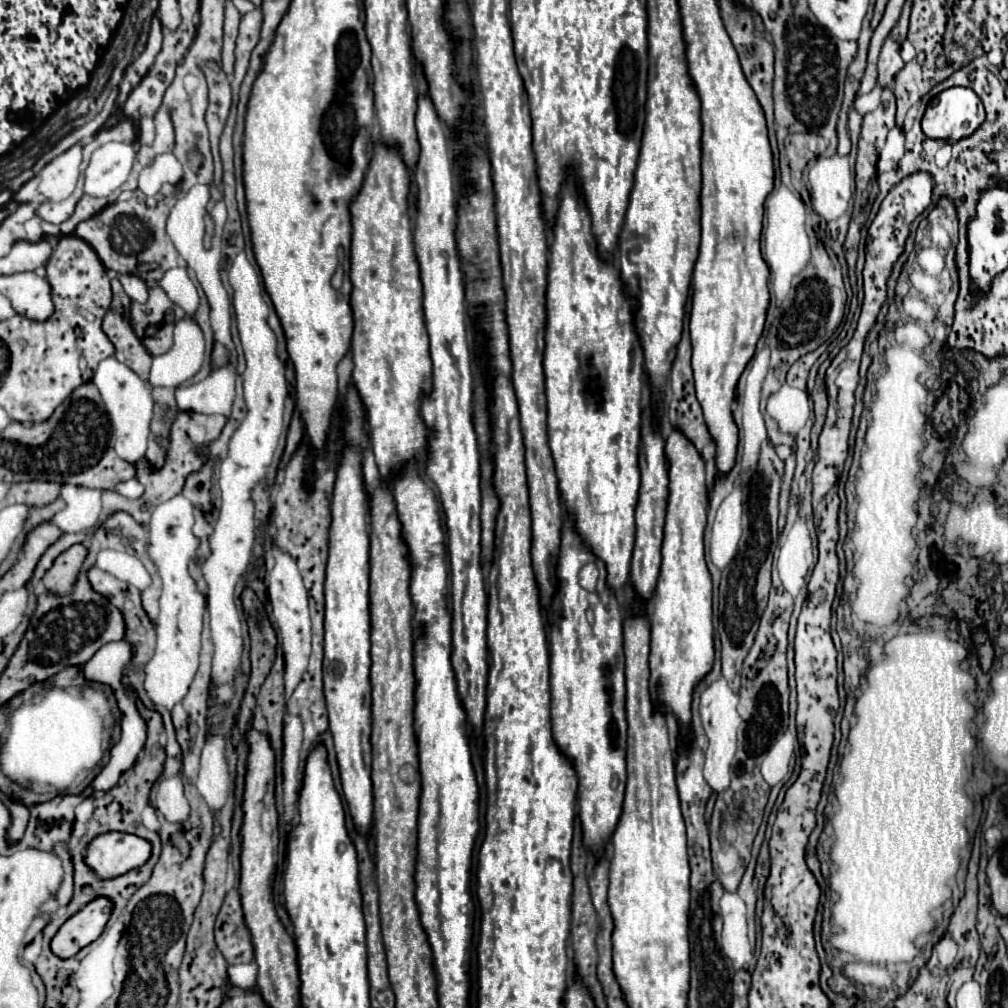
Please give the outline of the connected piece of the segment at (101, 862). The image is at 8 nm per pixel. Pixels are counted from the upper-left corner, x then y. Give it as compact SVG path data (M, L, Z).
M107 831L95 837L85 855L85 863L101 877L111 879L115 875L123 875L135 867L141 867L151 855L151 843L143 837Z

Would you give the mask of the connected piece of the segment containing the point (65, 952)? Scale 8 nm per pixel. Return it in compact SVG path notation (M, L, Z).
M95 897L79 913L69 917L51 941L51 949L55 951L55 955L67 959L95 941L103 933L103 927L111 917L111 909L111 899Z

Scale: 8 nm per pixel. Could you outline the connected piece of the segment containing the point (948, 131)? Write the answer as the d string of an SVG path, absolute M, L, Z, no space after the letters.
M951 87L937 95L937 101L931 103L923 115L923 133L929 139L953 139L959 141L963 137L969 137L981 123L985 121L983 103L977 97L977 93L969 87Z

